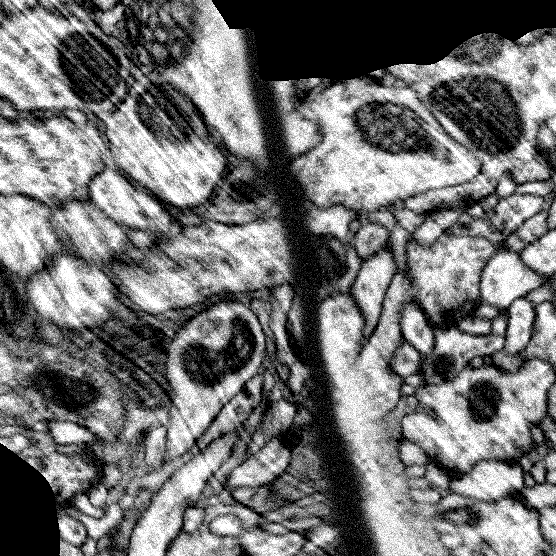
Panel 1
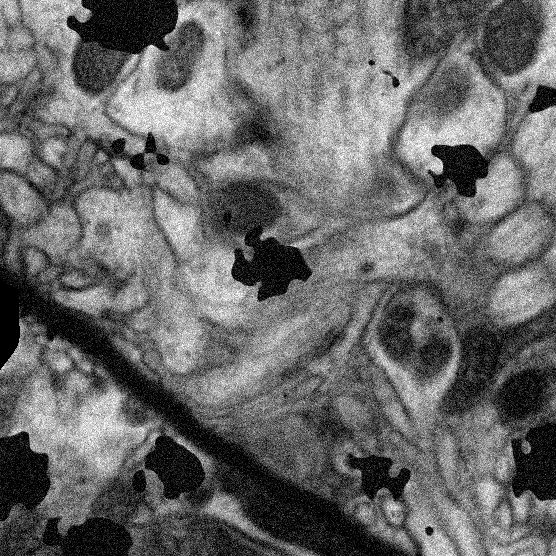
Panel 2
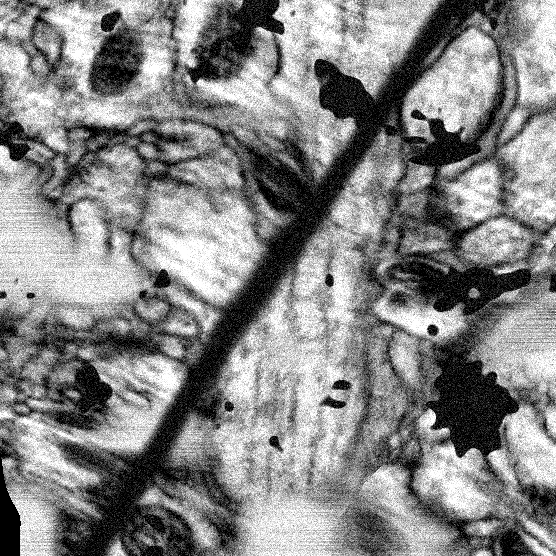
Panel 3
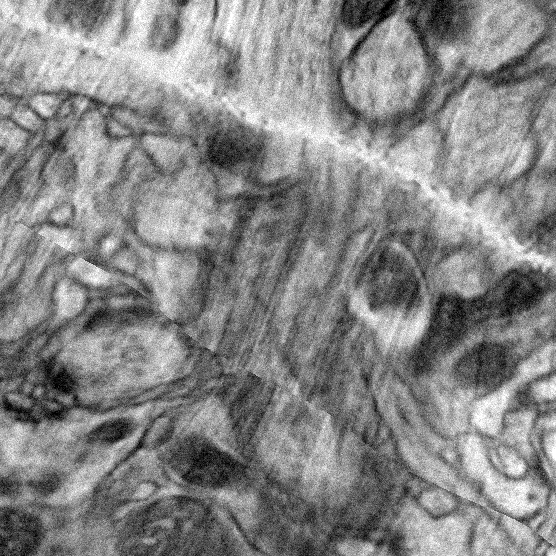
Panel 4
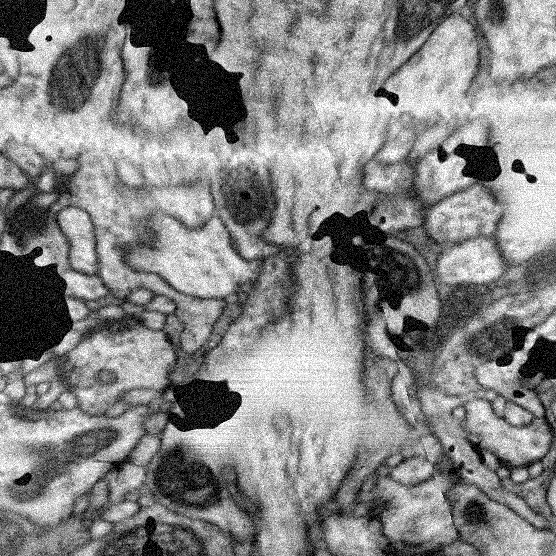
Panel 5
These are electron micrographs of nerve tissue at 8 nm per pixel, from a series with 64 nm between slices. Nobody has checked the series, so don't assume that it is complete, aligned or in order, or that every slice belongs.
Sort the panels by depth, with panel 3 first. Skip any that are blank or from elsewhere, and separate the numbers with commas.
3, 5, 4, 2, 1

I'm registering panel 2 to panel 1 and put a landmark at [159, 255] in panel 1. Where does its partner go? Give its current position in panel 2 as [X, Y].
[469, 246]

